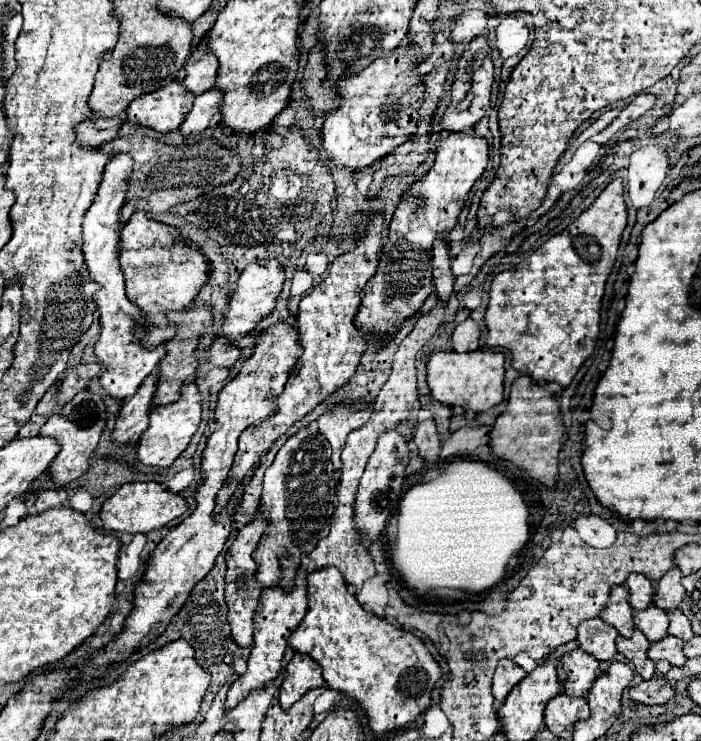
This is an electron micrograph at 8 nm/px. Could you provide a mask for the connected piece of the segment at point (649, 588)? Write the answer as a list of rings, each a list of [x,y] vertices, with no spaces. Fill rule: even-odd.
[[[631,574],[627,578],[627,588],[629,588],[629,602],[635,610],[645,610],[653,604],[653,588],[655,584],[643,576],[643,574]]]

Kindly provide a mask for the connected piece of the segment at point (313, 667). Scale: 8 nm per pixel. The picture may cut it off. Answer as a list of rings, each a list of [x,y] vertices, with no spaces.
[[[295,652],[291,662],[287,664],[287,678],[279,688],[281,708],[289,708],[305,692],[309,692],[311,688],[317,688],[317,686],[325,686],[319,664],[311,656]]]

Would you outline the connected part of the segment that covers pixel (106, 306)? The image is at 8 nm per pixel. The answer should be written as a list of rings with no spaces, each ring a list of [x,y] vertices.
[[[127,154],[115,156],[103,172],[103,180],[99,184],[99,192],[85,214],[83,222],[83,256],[85,256],[85,266],[89,272],[89,278],[97,282],[101,288],[95,292],[95,304],[97,312],[95,316],[101,322],[101,334],[99,340],[93,346],[95,356],[99,358],[103,366],[103,374],[99,376],[101,388],[115,400],[125,402],[133,392],[137,392],[139,384],[145,380],[145,376],[151,374],[151,370],[161,362],[161,356],[165,356],[165,346],[157,346],[153,350],[145,350],[139,346],[139,332],[137,324],[141,324],[141,312],[137,310],[135,304],[131,304],[125,296],[123,288],[123,274],[119,266],[119,232],[123,224],[119,222],[119,210],[125,200],[125,180],[131,172],[133,160]]]

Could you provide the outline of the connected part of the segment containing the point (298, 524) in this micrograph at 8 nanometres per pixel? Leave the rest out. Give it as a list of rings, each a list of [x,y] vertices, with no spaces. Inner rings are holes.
[[[301,428],[281,446],[273,464],[265,472],[261,512],[267,520],[267,528],[257,544],[257,550],[253,552],[259,566],[257,578],[263,586],[279,584],[287,590],[293,586],[301,556],[309,554],[317,546],[317,540],[329,534],[329,520],[337,506],[337,480],[339,474],[331,464],[329,442],[321,436],[321,432]]]

